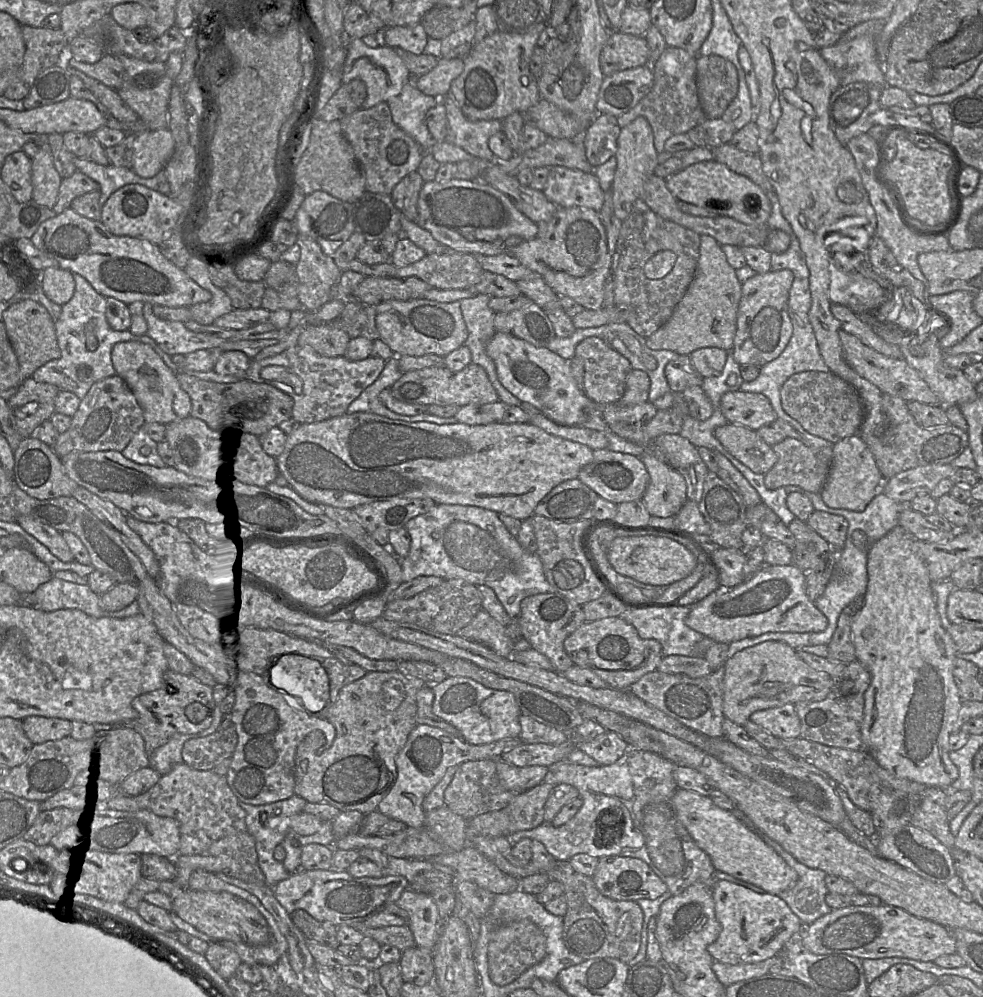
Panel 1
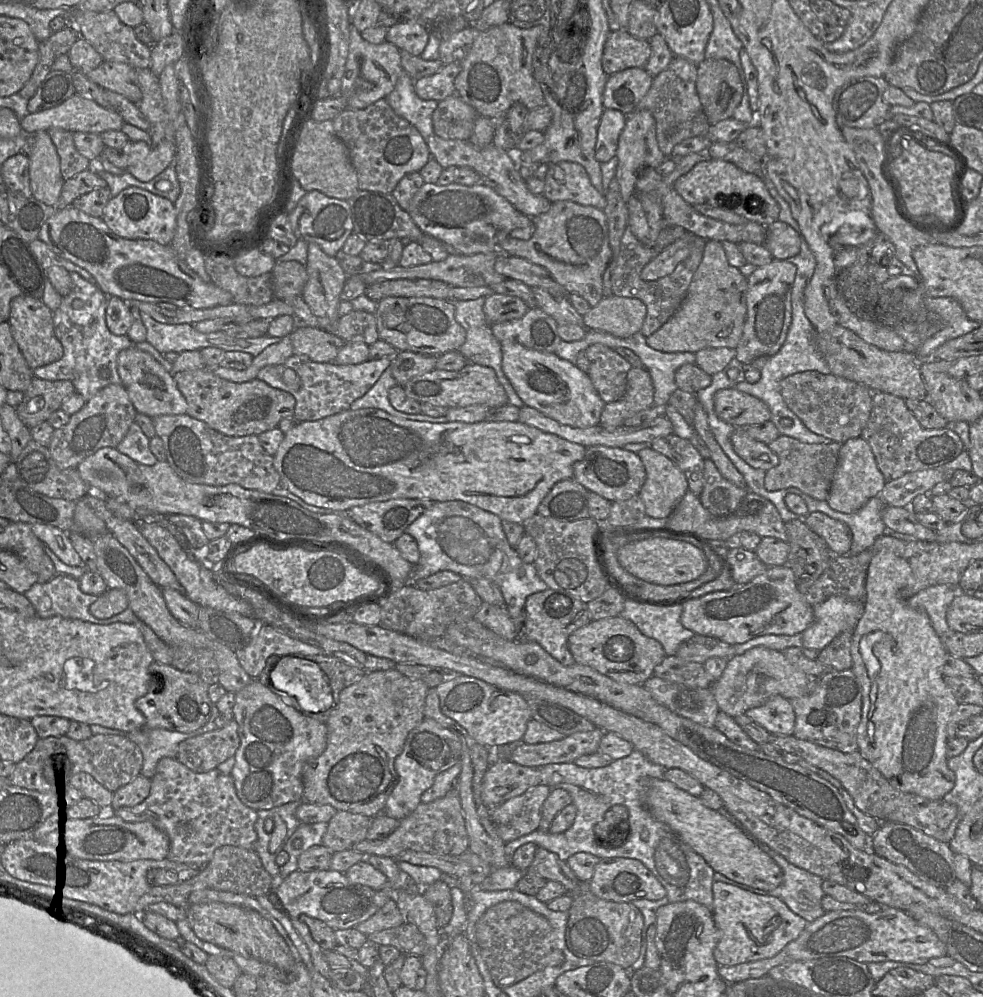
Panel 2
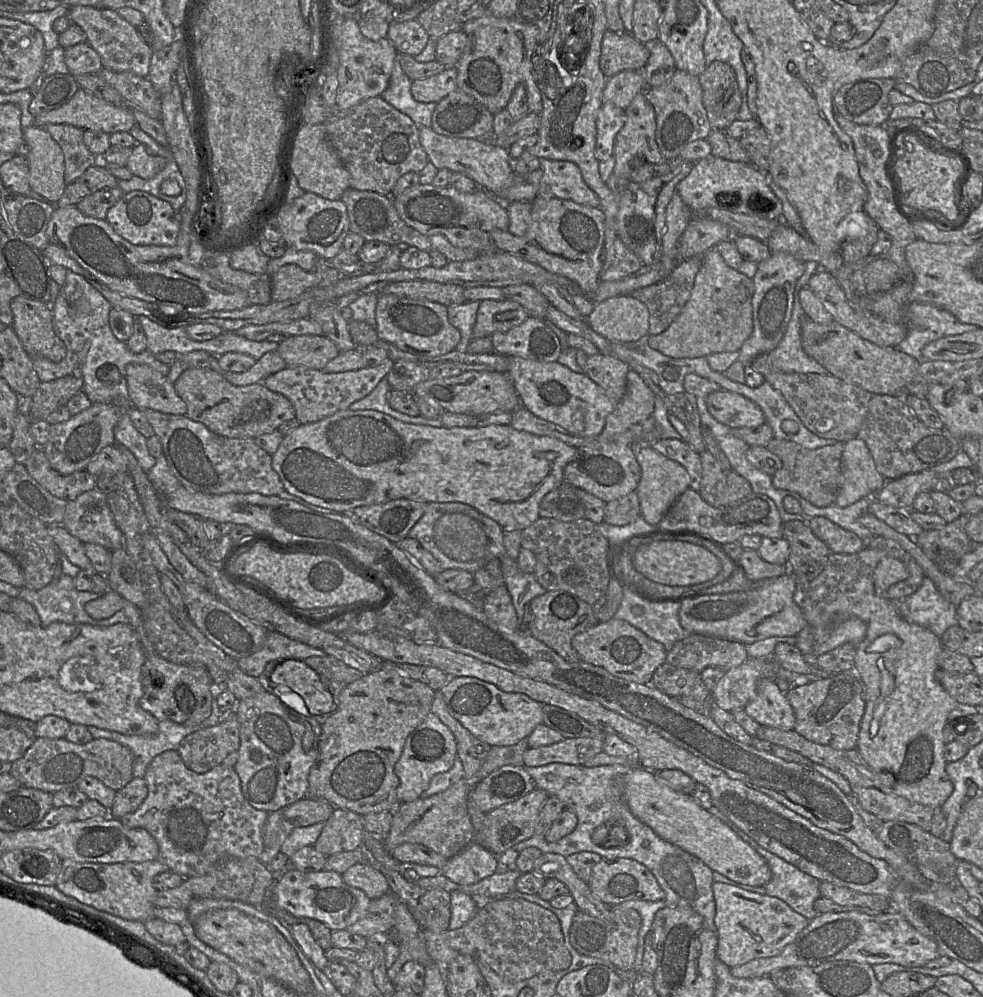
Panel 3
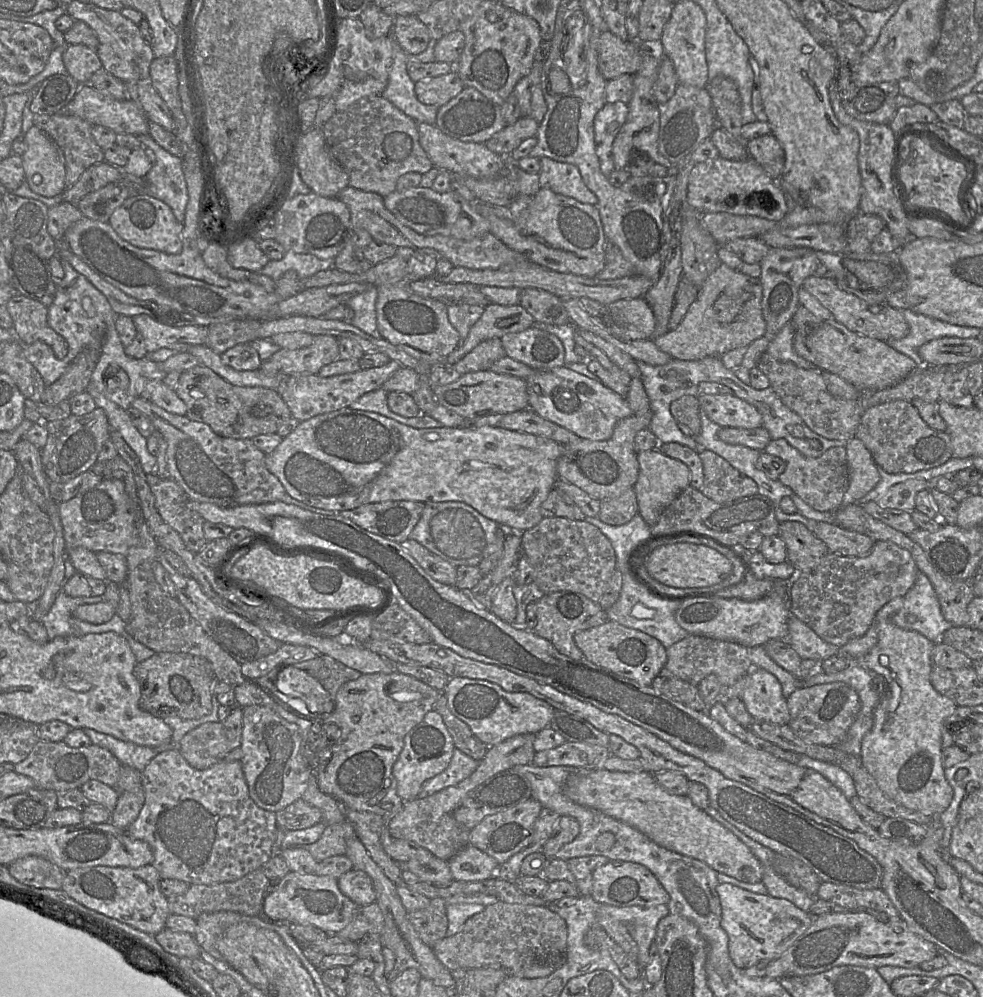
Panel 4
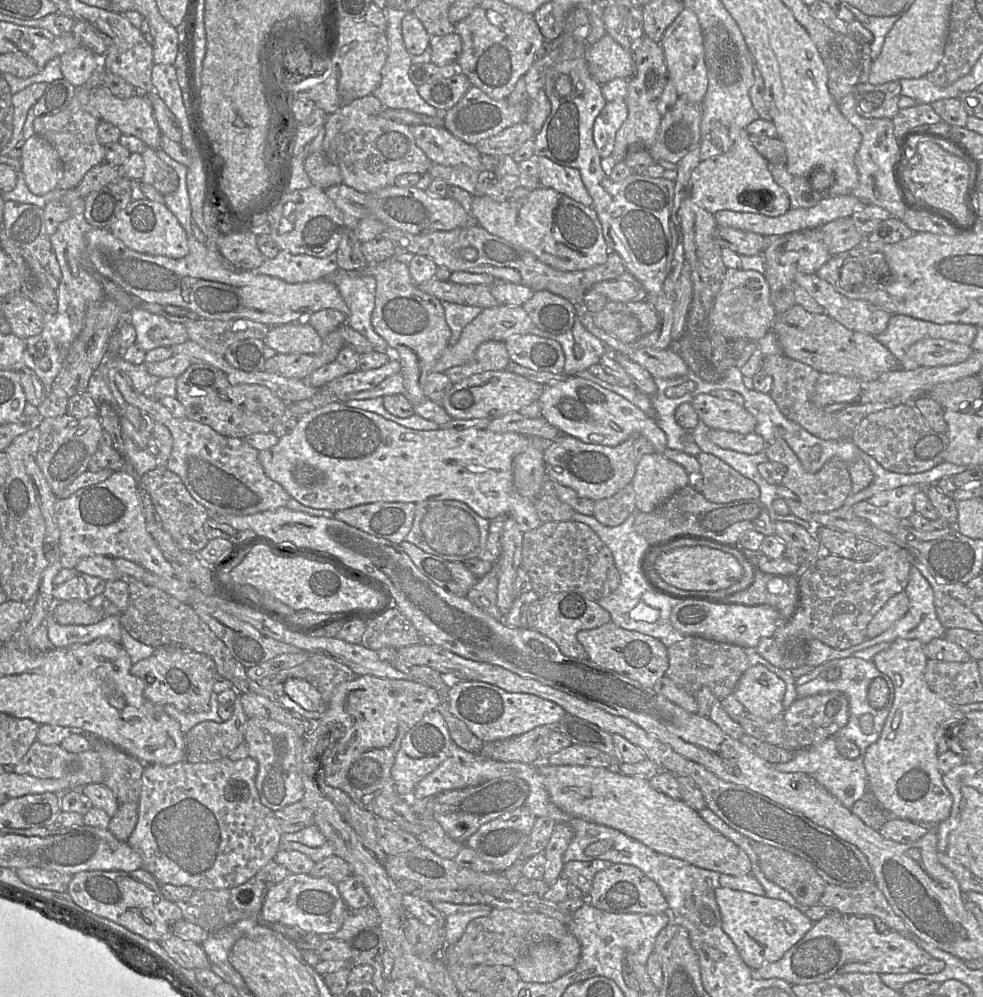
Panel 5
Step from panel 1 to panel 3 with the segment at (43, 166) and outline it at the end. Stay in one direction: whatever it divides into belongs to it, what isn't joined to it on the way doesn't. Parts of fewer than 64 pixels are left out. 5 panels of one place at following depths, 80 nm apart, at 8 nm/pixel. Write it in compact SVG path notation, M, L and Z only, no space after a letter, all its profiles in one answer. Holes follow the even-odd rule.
M36 125L26 128L23 138L30 149L26 156L30 189L57 204L66 187L61 147L45 128Z

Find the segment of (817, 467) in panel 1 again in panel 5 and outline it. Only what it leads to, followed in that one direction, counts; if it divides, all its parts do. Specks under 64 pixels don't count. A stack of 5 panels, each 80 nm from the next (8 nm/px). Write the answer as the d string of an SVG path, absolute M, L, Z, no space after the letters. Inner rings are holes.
M784 439L768 444L765 453L770 461L786 467L786 474L781 484L794 492L799 501L811 512L826 513L840 508L851 494L851 478L848 464L839 457L832 457L815 473L808 472L797 455Z

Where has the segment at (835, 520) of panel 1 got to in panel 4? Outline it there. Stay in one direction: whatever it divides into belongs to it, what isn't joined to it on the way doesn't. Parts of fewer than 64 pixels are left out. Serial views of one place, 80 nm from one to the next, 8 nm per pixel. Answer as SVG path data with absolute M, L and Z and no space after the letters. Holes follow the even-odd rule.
M812 522L811 532L824 542L828 552L843 556L867 556L874 545L874 541L870 537L844 529L836 523Z

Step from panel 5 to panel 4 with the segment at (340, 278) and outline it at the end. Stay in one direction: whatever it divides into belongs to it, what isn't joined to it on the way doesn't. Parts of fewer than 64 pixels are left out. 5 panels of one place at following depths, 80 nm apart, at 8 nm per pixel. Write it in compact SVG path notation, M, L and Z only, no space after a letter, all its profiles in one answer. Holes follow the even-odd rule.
M370 287L366 291L351 297L347 306L354 312L351 324L374 338L382 338L377 327L376 301L377 288Z

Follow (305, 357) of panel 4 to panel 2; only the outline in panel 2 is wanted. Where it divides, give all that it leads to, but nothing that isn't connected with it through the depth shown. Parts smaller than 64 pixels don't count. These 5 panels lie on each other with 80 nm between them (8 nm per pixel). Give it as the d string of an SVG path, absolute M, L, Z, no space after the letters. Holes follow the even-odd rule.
M297 327L289 336L292 342L293 354L306 356L309 360L318 363L333 362L345 343L338 336L313 327Z

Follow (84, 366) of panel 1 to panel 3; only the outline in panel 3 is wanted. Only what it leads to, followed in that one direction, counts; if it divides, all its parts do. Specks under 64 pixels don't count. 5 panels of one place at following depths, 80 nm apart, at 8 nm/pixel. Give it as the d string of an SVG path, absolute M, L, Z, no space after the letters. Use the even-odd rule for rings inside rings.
M67 270L66 282L53 304L53 326L56 335L65 343L67 353L60 362L53 362L45 357L34 357L32 363L41 382L50 382L64 376L81 374L85 393L92 403L117 404L129 410L130 403L126 367L129 364L148 365L162 375L168 376L170 365L160 362L149 350L133 353L127 343L118 340L109 326L109 313L112 308L107 299L81 275ZM116 367L121 373L121 382L113 383L108 377L114 377Z

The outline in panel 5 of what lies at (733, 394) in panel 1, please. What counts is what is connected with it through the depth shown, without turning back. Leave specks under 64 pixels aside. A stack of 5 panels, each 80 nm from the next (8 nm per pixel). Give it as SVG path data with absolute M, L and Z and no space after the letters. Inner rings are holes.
M698 394L691 404L699 420L710 429L725 430L741 434L752 433L756 420L743 405L711 394Z

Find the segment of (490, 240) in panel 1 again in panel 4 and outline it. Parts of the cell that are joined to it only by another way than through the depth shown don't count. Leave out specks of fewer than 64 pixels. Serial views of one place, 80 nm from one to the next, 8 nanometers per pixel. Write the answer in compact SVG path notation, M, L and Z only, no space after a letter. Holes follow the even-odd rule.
M432 188L396 190L384 197L384 205L403 225L421 235L443 235L471 240L490 231L489 221L479 213L479 202L469 202L452 191L438 193Z

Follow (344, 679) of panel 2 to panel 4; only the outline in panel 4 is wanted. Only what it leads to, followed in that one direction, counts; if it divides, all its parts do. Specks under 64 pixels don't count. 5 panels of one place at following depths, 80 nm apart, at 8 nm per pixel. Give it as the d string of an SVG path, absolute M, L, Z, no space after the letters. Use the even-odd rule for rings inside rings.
M319 654L313 659L295 663L294 666L317 679L329 693L334 706L336 694L340 687L349 681L360 678L362 675L359 671L349 668L325 654Z

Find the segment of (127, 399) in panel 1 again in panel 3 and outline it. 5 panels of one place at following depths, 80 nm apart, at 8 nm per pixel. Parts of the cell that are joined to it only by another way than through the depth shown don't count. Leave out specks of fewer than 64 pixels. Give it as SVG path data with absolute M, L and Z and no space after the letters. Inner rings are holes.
M92 403L88 409L71 416L68 421L51 425L50 439L44 447L41 447L51 467L62 475L86 470L87 465L103 448L115 444L115 427L124 412L124 408L117 404Z

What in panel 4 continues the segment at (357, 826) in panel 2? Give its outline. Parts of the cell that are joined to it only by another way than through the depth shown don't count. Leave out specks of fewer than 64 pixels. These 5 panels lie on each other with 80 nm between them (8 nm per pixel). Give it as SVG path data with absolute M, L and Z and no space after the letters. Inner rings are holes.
M346 819L340 824L327 825L318 841L302 847L320 862L328 857L345 855L346 841L353 835L354 828Z

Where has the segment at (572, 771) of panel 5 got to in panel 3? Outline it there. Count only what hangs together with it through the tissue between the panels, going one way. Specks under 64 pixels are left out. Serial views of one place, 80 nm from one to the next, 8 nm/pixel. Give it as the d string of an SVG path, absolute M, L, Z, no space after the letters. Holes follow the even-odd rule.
M640 766L632 767L623 777L623 798L631 813L659 837L699 858L713 871L750 886L765 886L771 880L772 873L766 860L750 844L727 824L700 806L692 795L677 792L662 782L657 773Z

